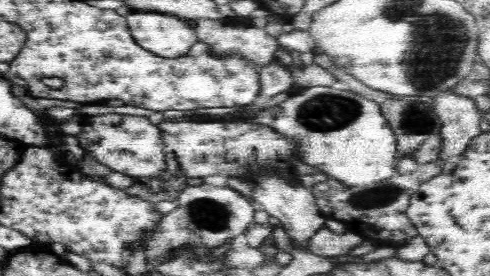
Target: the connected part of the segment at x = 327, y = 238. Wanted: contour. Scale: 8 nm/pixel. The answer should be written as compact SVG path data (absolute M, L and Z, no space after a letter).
M322 226L312 238L308 239L308 244L305 246L305 251L317 254L318 256L334 257L340 254L346 254L350 248L362 244L365 238L358 234L334 234L332 230L328 230L326 226Z

